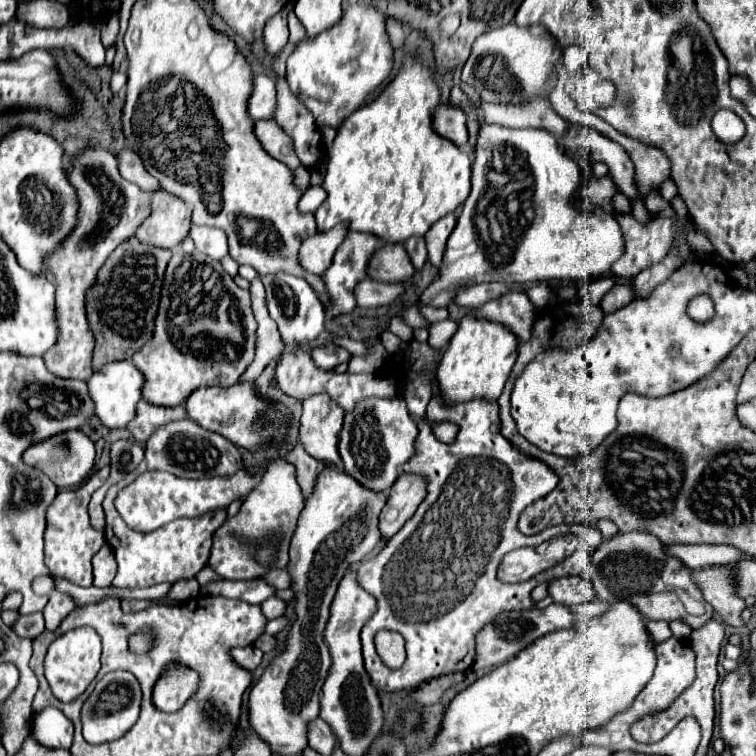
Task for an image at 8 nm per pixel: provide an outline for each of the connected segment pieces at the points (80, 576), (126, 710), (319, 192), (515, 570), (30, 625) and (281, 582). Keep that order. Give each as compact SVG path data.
M109 467L99 469L83 485L75 489L61 489L57 499L47 511L47 531L45 531L45 555L47 565L63 579L73 581L75 585L89 587L93 583L92 558L106 543L104 532L93 529L88 514L89 497L99 489L109 477Z
M111 671L105 675L105 683L97 683L93 693L83 705L81 717L83 717L83 737L87 743L107 743L115 741L121 735L125 735L141 713L141 685L137 677L129 671Z
M309 187L299 201L299 211L313 213L325 199L327 199L327 193L321 187Z
M572 535L559 536L537 546L513 550L506 554L499 565L501 582L526 581L545 569L555 566L570 553L569 544L577 544Z
M33 613L33 615L21 615L19 621L13 625L13 631L21 637L27 639L35 639L37 635L41 635L45 631L45 621L41 613Z
M273 569L273 573L265 575L263 579L269 581L269 585L273 585L273 587L277 587L277 589L289 589L289 585L291 585L291 579L289 579L289 577L291 577L291 575L289 575L287 571L283 571L283 569Z

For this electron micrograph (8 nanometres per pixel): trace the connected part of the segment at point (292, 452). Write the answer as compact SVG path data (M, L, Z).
M295 445L293 449L289 449L287 455L285 455L285 459L297 467L299 485L303 487L303 493L307 497L309 491L313 491L313 481L317 479L319 461L313 459L313 457L309 457L309 453L305 453L305 447L301 447L301 445Z

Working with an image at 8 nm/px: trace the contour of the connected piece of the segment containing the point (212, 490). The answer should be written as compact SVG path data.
M261 465L261 471L257 477L249 477L247 469L241 473L235 473L233 477L213 477L213 479L181 479L171 473L161 471L149 471L139 475L131 485L121 489L119 497L115 499L115 507L121 513L123 521L135 529L135 531L153 531L161 525L177 519L177 517L197 517L201 513L207 513L209 509L227 507L237 497L247 497L249 489L261 481L261 475L265 473L265 465Z

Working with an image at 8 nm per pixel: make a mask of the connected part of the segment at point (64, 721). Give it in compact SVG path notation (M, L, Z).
M43 709L33 715L31 733L41 741L41 745L51 745L51 749L61 749L73 743L73 723L59 709Z

